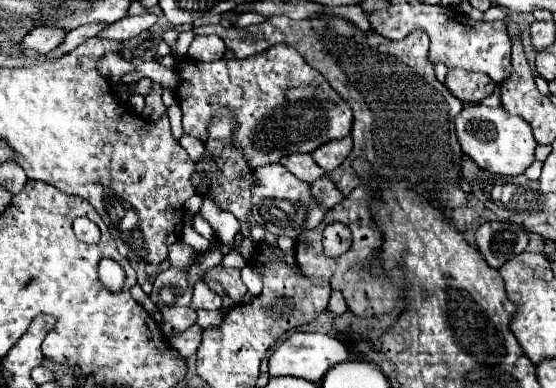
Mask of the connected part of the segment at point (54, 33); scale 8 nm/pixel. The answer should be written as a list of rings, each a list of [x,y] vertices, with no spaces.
[[[38,25],[24,37],[22,47],[32,49],[36,53],[48,53],[62,43],[64,35],[66,35],[66,31],[62,31],[62,29],[52,29],[52,27]]]

